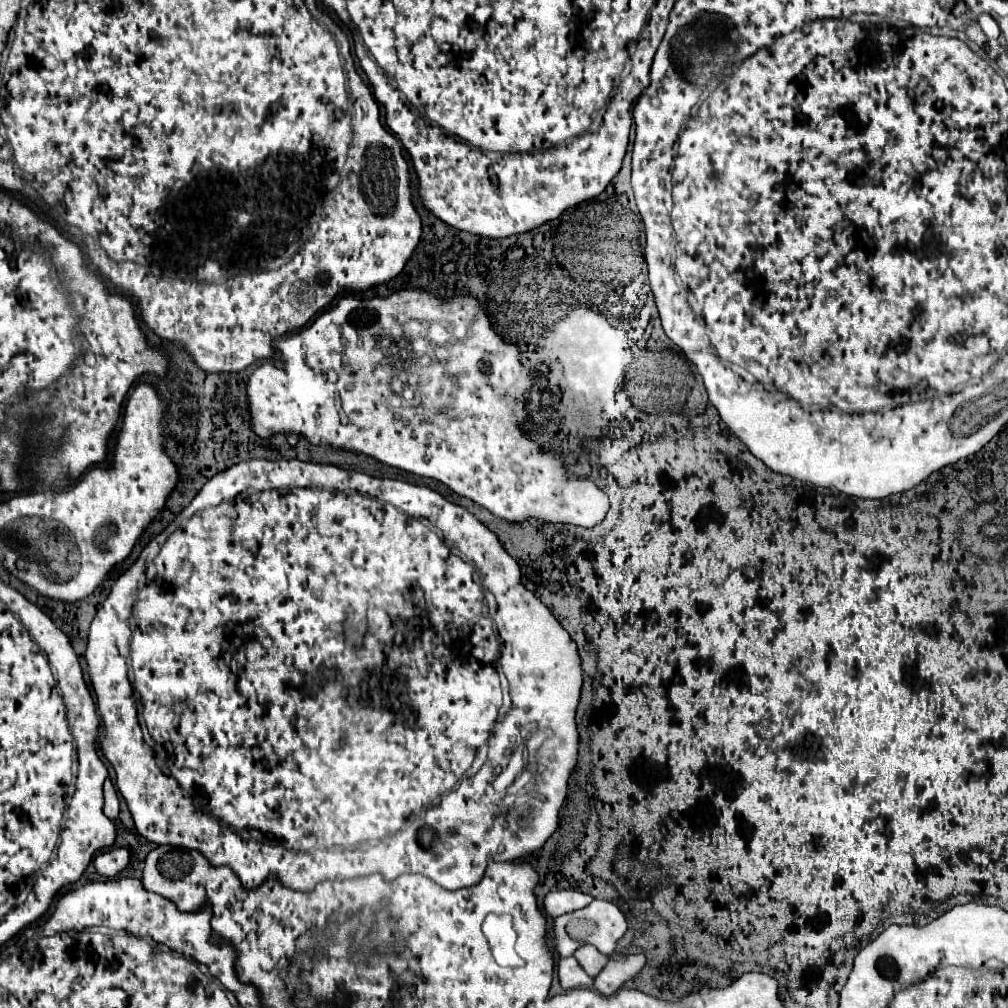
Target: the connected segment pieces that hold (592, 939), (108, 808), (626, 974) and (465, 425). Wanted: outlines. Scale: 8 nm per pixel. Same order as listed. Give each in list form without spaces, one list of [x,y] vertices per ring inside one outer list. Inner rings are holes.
[[[595,899],[587,907],[579,909],[579,911],[573,911],[573,913],[567,913],[567,915],[561,915],[553,921],[553,939],[555,939],[553,945],[555,945],[555,951],[561,957],[573,955],[575,949],[579,949],[587,943],[595,945],[603,955],[611,955],[615,951],[617,941],[625,935],[625,931],[627,931],[627,919],[619,911],[619,907],[615,903]]]
[[[111,779],[105,781],[103,791],[105,791],[105,807],[103,807],[103,811],[105,811],[105,815],[109,819],[115,819],[117,813],[119,813],[119,799],[117,799],[117,793],[115,793],[115,787],[113,787]]]
[[[613,953],[609,957],[607,965],[601,969],[601,973],[593,979],[593,987],[603,995],[611,995],[625,981],[633,979],[641,971],[643,965],[645,965],[643,955],[619,955],[619,953]]]
[[[401,291],[389,297],[383,297],[383,299],[381,297],[373,297],[373,299],[345,297],[333,309],[319,315],[307,327],[299,329],[297,333],[289,337],[279,339],[275,349],[277,349],[277,361],[263,361],[249,377],[249,385],[247,385],[253,431],[257,431],[259,437],[269,437],[273,433],[287,433],[289,435],[287,441],[295,445],[297,435],[305,435],[313,445],[329,443],[333,447],[343,447],[349,451],[371,455],[373,459],[385,465],[391,465],[395,469],[415,473],[421,477],[429,477],[429,479],[437,479],[445,483],[449,489],[453,489],[455,493],[473,499],[475,503],[489,509],[493,515],[507,519],[507,521],[523,521],[527,517],[535,517],[535,519],[549,521],[549,523],[571,523],[571,525],[581,525],[581,527],[593,527],[599,521],[603,521],[609,509],[607,495],[587,479],[567,481],[567,471],[563,469],[563,461],[553,453],[541,451],[539,445],[535,445],[521,433],[521,425],[527,419],[525,401],[531,389],[531,369],[521,365],[519,351],[515,345],[509,345],[503,339],[499,339],[499,335],[495,335],[487,315],[483,315],[483,309],[479,307],[479,303],[475,303],[469,295],[457,295],[455,299],[449,299],[449,301],[439,299],[429,291]],[[329,369],[337,373],[337,382],[329,383],[327,379]]]

